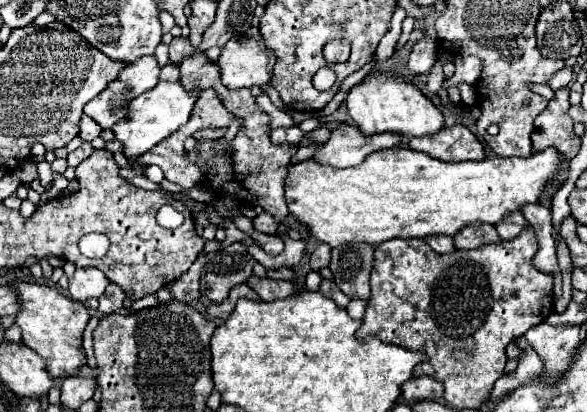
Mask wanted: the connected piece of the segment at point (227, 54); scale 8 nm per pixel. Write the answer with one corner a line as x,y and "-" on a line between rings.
252,27
250,35
242,33
242,37
232,37
216,63
220,67
222,85
228,89
240,89
268,83
274,61
276,57
264,49
262,35

